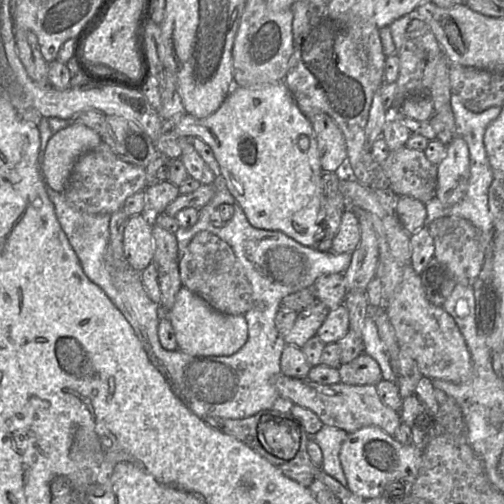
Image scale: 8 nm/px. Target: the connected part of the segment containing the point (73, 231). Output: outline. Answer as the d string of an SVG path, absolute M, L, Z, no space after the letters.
M45 183L45 188L54 205L60 226L75 251L86 276L106 293L124 315L137 337L139 335L148 336L150 341L159 338L158 304L154 303L148 296L140 273L136 272L131 266L124 270L115 270L107 263L106 253L109 244L111 214L91 214L78 210L69 203L64 193L53 190L47 183Z

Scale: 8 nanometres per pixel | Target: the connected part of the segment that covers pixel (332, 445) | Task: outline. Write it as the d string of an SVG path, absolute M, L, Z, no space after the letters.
M323 425L317 433L310 435L322 451L321 469L343 486L348 484L339 460L339 452L347 435L345 430L329 425Z

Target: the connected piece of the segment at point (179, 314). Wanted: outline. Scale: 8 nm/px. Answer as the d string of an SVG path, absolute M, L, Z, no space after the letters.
M184 286L177 292L167 319L172 324L177 348L191 356L230 356L245 344L248 337L248 326L243 315L221 314Z

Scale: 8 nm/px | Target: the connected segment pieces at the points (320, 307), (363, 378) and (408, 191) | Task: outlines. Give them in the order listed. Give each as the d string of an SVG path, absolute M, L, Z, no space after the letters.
M316 302L306 310L299 312L293 327L283 335L286 345L302 347L316 335L329 311L323 303Z
M366 353L338 367L340 382L349 385L377 385L382 379L378 363Z
M402 147L391 151L388 157L381 162L381 165L395 193L426 200L435 192L437 165L434 165L426 158L424 151Z

